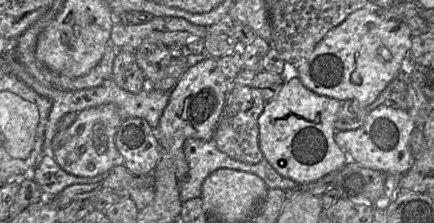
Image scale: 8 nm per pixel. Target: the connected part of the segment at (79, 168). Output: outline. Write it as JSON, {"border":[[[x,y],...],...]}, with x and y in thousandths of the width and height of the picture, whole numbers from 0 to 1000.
{"border":[[[258,462],[194,489],[150,583],[131,587],[120,623],[120,695],[150,771],[182,794],[244,785],[265,740],[283,735],[265,650],[265,605],[281,529],[274,484]]]}

